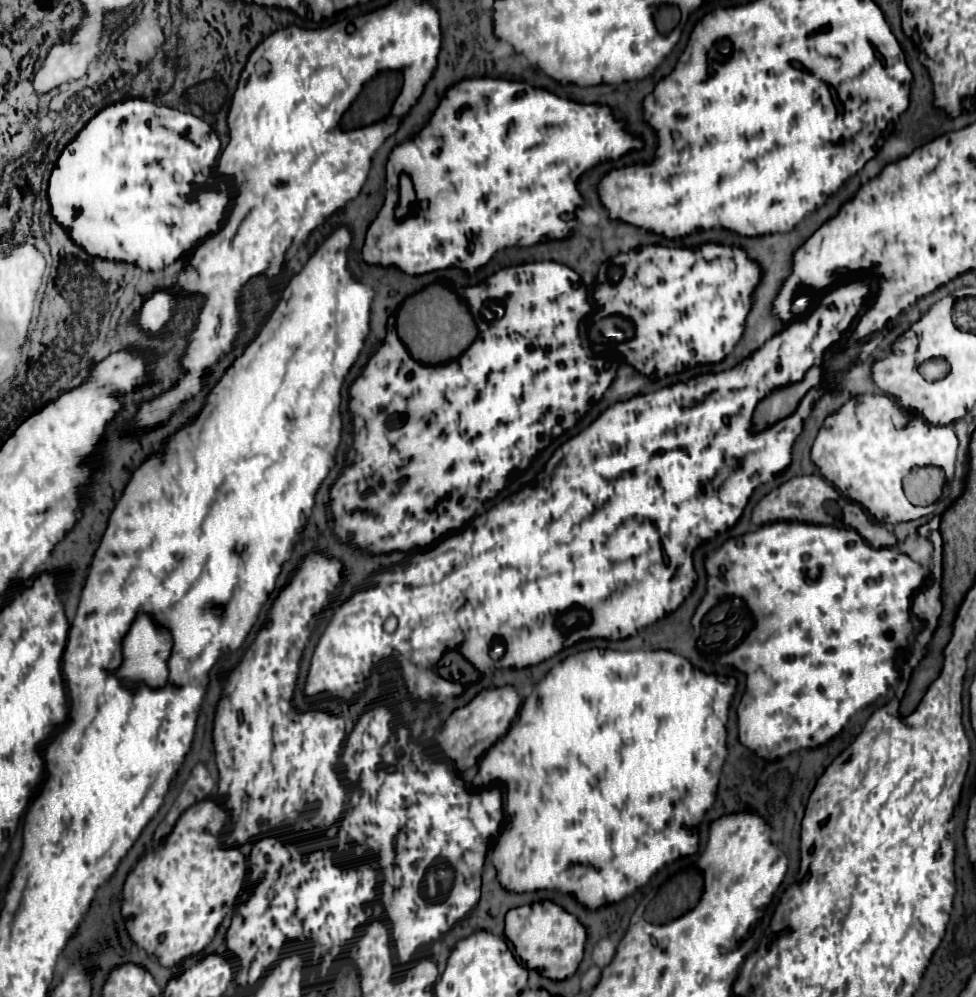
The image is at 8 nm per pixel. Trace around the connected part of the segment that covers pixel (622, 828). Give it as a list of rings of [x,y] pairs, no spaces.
[[[586,650],[568,656],[560,664],[556,664],[534,688],[534,692],[522,702],[520,716],[516,724],[502,736],[482,758],[478,766],[478,774],[474,776],[474,786],[492,786],[492,784],[506,784],[506,812],[508,822],[500,838],[496,840],[494,850],[518,850],[520,852],[494,852],[492,850],[492,864],[498,872],[498,882],[502,888],[510,892],[536,892],[536,890],[560,890],[564,894],[572,894],[578,904],[598,910],[608,904],[616,904],[624,900],[630,892],[644,886],[662,866],[694,854],[698,848],[696,840],[696,826],[706,814],[706,810],[714,804],[716,788],[726,750],[726,720],[728,720],[728,706],[736,684],[718,682],[716,676],[704,674],[696,670],[686,658],[656,650],[656,652],[618,652],[618,650]]]

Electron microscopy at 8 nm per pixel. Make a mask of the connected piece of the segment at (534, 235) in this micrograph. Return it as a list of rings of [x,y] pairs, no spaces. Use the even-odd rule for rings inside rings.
[[[462,80],[456,86],[452,86],[442,102],[438,104],[438,108],[434,110],[430,122],[410,140],[398,144],[392,152],[390,158],[386,162],[386,186],[388,194],[384,196],[384,204],[380,208],[380,212],[376,214],[376,218],[372,220],[368,232],[366,232],[366,240],[362,246],[362,258],[368,266],[396,266],[400,268],[404,274],[410,276],[418,276],[418,274],[428,274],[434,270],[446,270],[446,268],[460,268],[466,270],[470,274],[474,274],[478,268],[482,268],[484,264],[488,264],[500,250],[512,248],[512,246],[532,246],[536,242],[542,240],[556,240],[556,238],[564,238],[570,234],[570,228],[574,226],[574,214],[578,210],[578,206],[582,204],[582,198],[576,190],[576,180],[582,174],[582,170],[592,168],[598,162],[610,160],[610,158],[620,158],[622,154],[626,154],[632,148],[642,148],[642,142],[638,138],[632,138],[630,134],[624,132],[624,124],[612,118],[612,112],[608,106],[596,106],[596,104],[576,104],[572,100],[564,100],[558,98],[554,94],[550,94],[548,90],[542,88],[534,88],[530,84],[524,82],[510,82],[510,80]],[[400,172],[406,172],[412,178],[414,190],[416,190],[416,204],[412,206],[412,212],[408,218],[398,220],[395,217],[395,210],[399,203],[399,177]]]

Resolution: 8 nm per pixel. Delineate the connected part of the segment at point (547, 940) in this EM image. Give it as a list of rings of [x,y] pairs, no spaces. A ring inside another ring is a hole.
[[[540,902],[514,908],[506,914],[504,936],[512,942],[516,954],[524,960],[526,968],[536,970],[550,980],[566,980],[572,976],[584,956],[586,928],[568,912],[552,902]]]

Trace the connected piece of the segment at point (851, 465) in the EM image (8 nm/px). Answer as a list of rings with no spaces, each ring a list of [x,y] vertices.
[[[864,394],[850,398],[844,406],[840,406],[836,412],[826,416],[824,424],[818,430],[818,436],[812,444],[810,450],[810,460],[818,466],[820,474],[844,492],[850,500],[856,500],[856,504],[864,504],[868,508],[868,514],[878,522],[878,524],[898,524],[898,522],[908,522],[916,520],[924,514],[930,514],[934,510],[912,506],[904,492],[902,492],[902,476],[910,472],[914,466],[940,466],[946,476],[954,474],[954,460],[956,460],[956,450],[958,450],[958,438],[950,426],[930,426],[928,422],[920,420],[918,416],[908,418],[904,424],[898,424],[898,420],[904,416],[900,406],[892,402],[890,396],[886,394]]]

